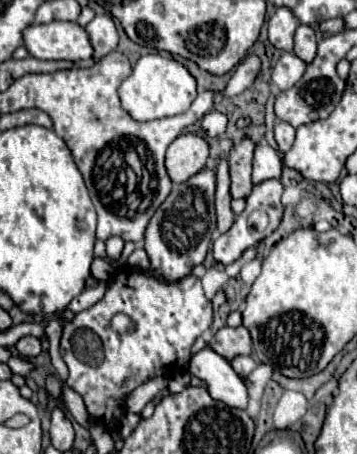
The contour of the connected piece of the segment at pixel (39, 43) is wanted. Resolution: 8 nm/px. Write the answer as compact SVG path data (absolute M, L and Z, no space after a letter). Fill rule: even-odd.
M74 21L30 25L24 31L24 43L30 55L36 59L86 61L94 53L86 29Z

